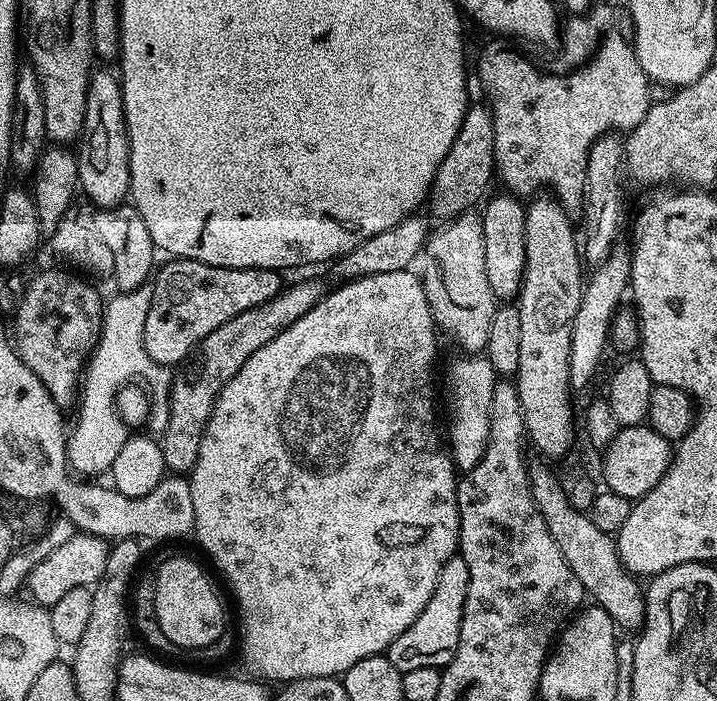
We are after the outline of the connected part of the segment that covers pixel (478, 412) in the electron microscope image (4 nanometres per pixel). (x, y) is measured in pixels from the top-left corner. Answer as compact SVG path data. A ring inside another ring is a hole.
M466 354L458 359L448 370L448 404L450 410L448 416L448 428L446 424L446 436L448 449L452 453L452 461L459 471L465 472L472 469L485 453L489 440L489 426L492 421L493 392L498 374L493 370L491 362L482 354Z

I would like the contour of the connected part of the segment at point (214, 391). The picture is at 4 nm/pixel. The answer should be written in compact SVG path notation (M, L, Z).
M300 280L297 284L285 287L279 295L270 298L270 302L262 302L262 306L254 306L238 318L224 322L218 330L206 334L196 351L188 357L186 363L175 373L171 381L166 403L168 403L168 421L164 424L164 437L159 437L162 458L165 459L167 471L172 474L191 473L198 462L198 450L202 447L202 438L206 426L210 422L210 414L216 405L218 394L242 370L246 358L254 354L254 350L262 350L282 330L294 326L302 314L314 310L318 302L326 294L326 287L320 280Z

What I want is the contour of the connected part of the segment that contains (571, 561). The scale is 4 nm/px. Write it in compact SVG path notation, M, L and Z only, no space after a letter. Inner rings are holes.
M544 464L527 465L528 482L532 489L532 500L542 514L554 542L558 542L558 550L562 550L562 558L574 570L578 582L582 582L585 593L594 604L609 614L617 629L639 633L644 626L644 594L641 581L624 569L620 555L616 552L613 533L598 530L591 515L579 512L571 505L569 493L565 485L556 481L556 476Z

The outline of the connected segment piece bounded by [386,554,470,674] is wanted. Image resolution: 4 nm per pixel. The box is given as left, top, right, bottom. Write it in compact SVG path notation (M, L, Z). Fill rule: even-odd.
M457 554L442 566L438 586L434 586L434 594L430 594L430 602L426 602L422 614L418 614L418 618L414 618L414 622L410 622L410 626L406 626L388 648L387 658L394 662L401 674L425 666L443 670L452 661L458 650L458 634L462 634L466 590L470 590L470 569L466 566L466 558Z

